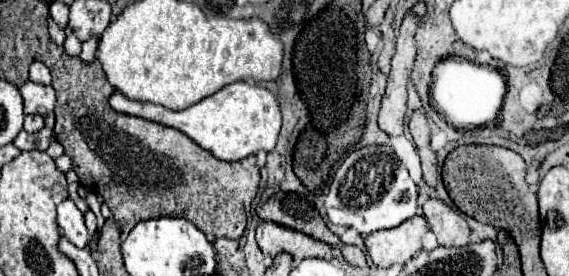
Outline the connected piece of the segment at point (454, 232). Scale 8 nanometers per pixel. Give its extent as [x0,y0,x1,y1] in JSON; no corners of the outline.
[422,199,470,247]

